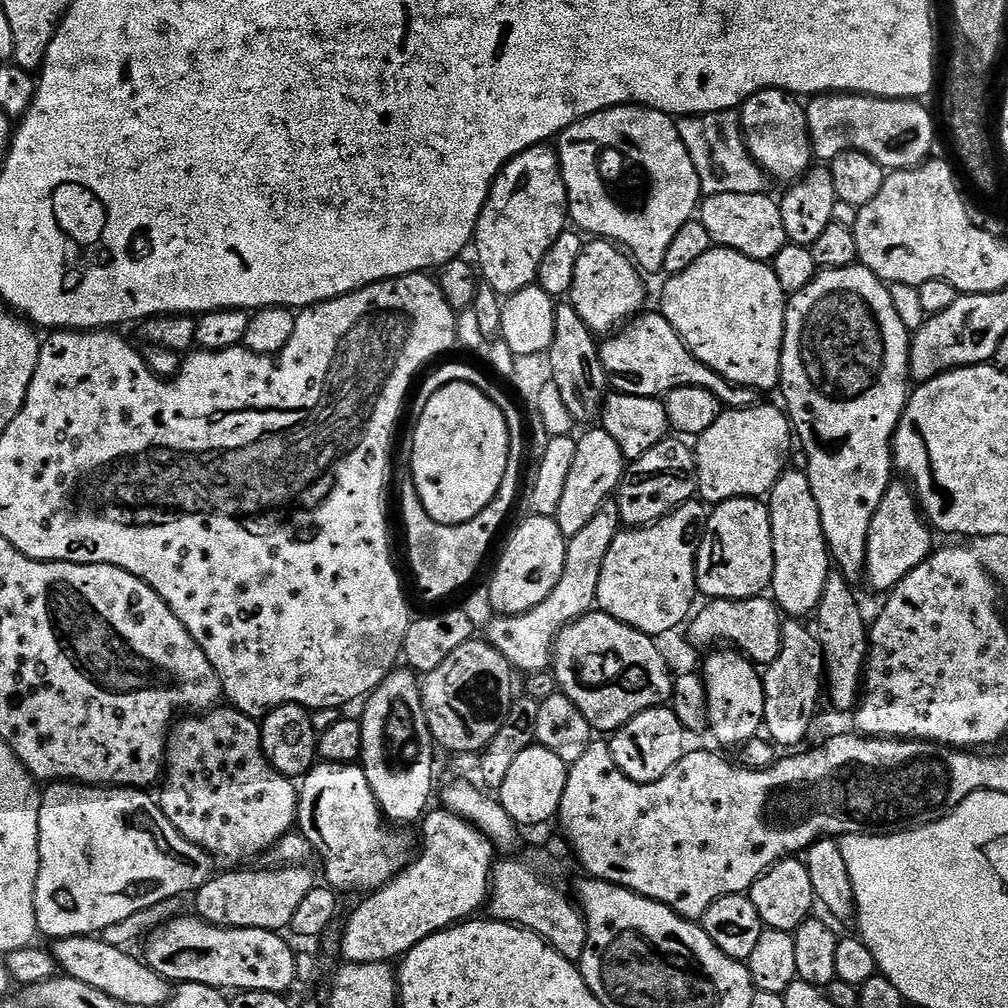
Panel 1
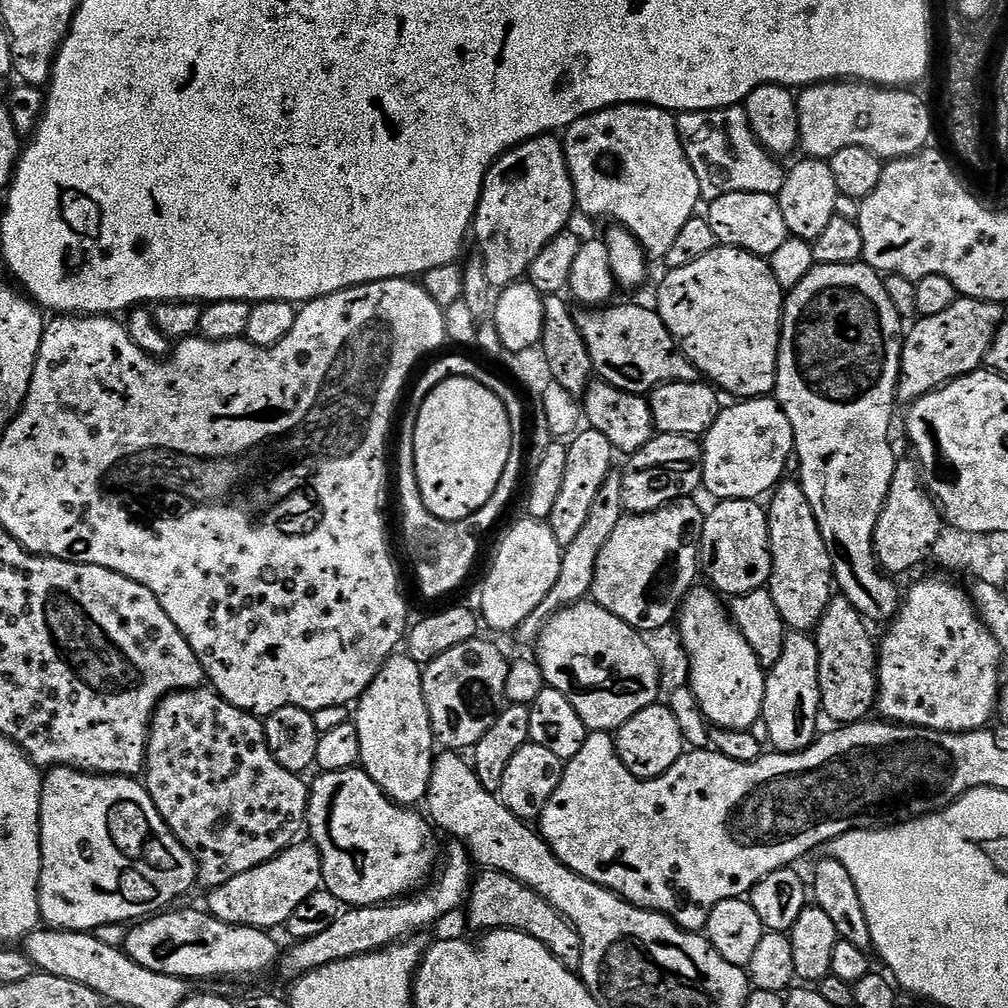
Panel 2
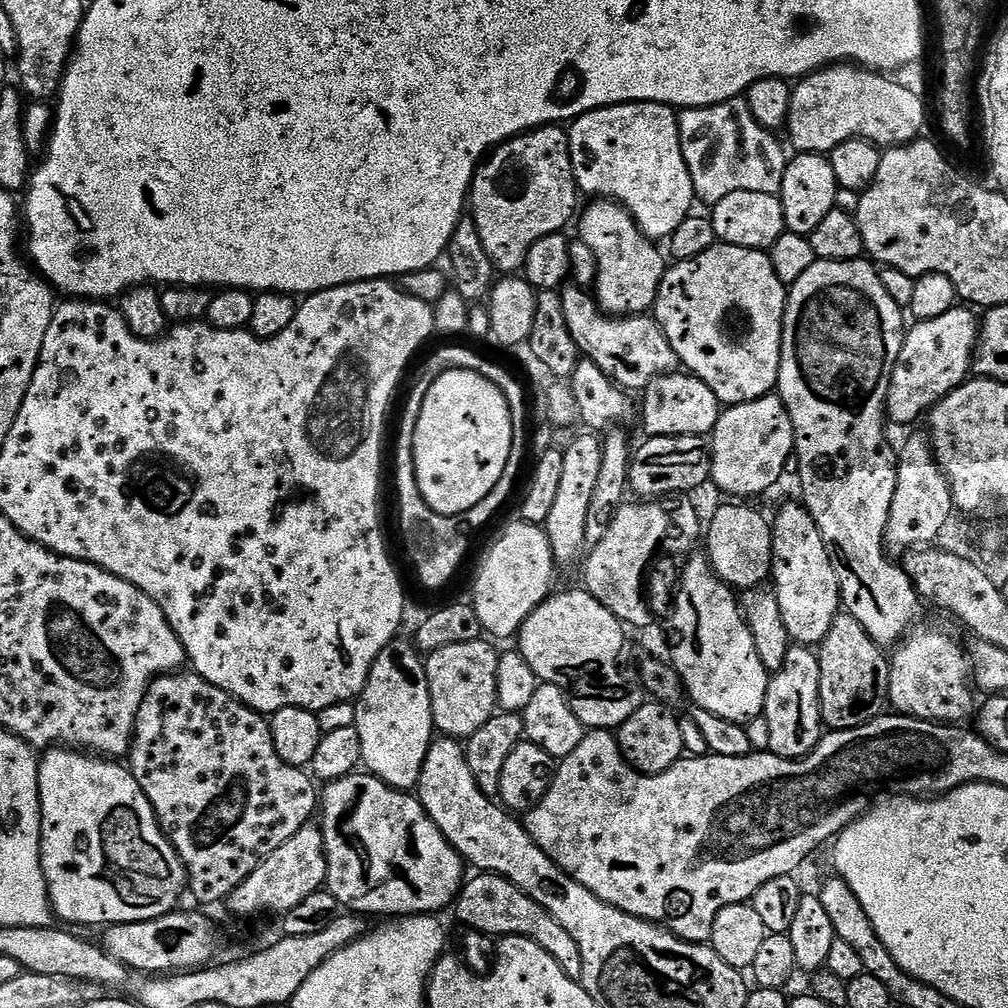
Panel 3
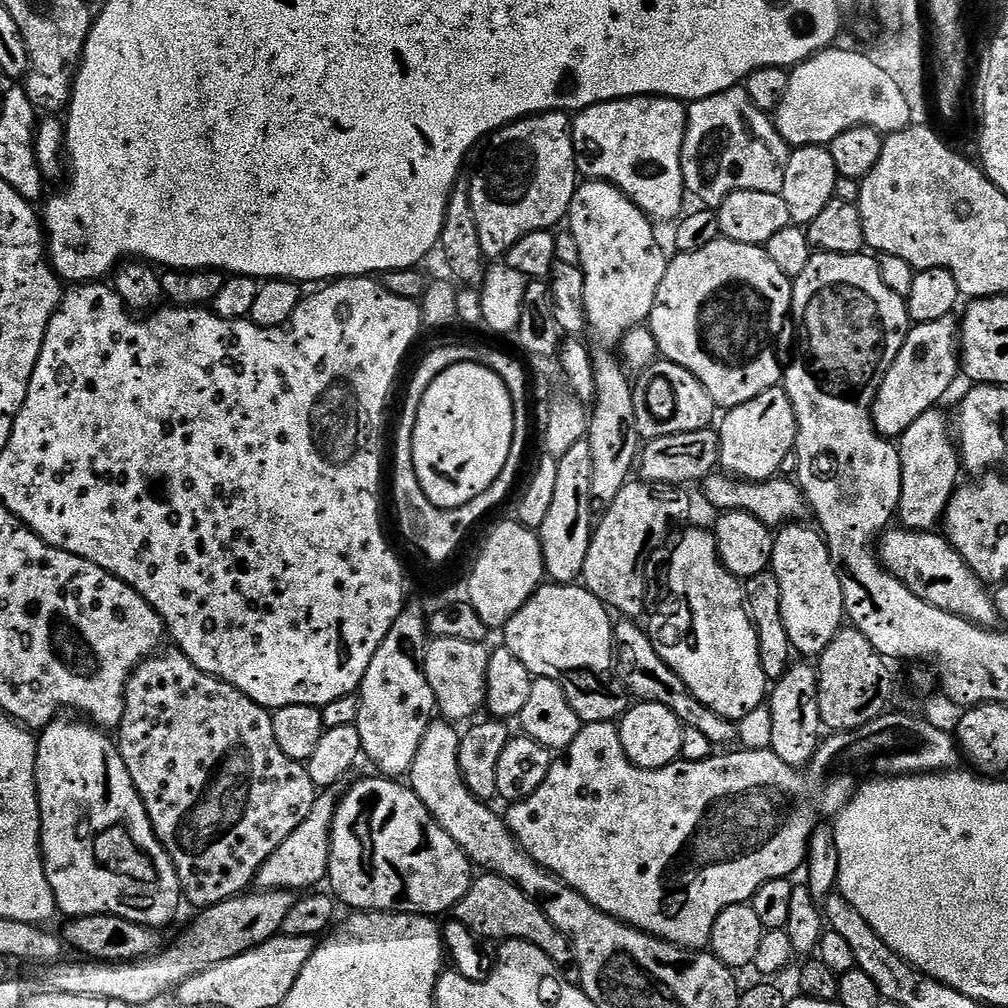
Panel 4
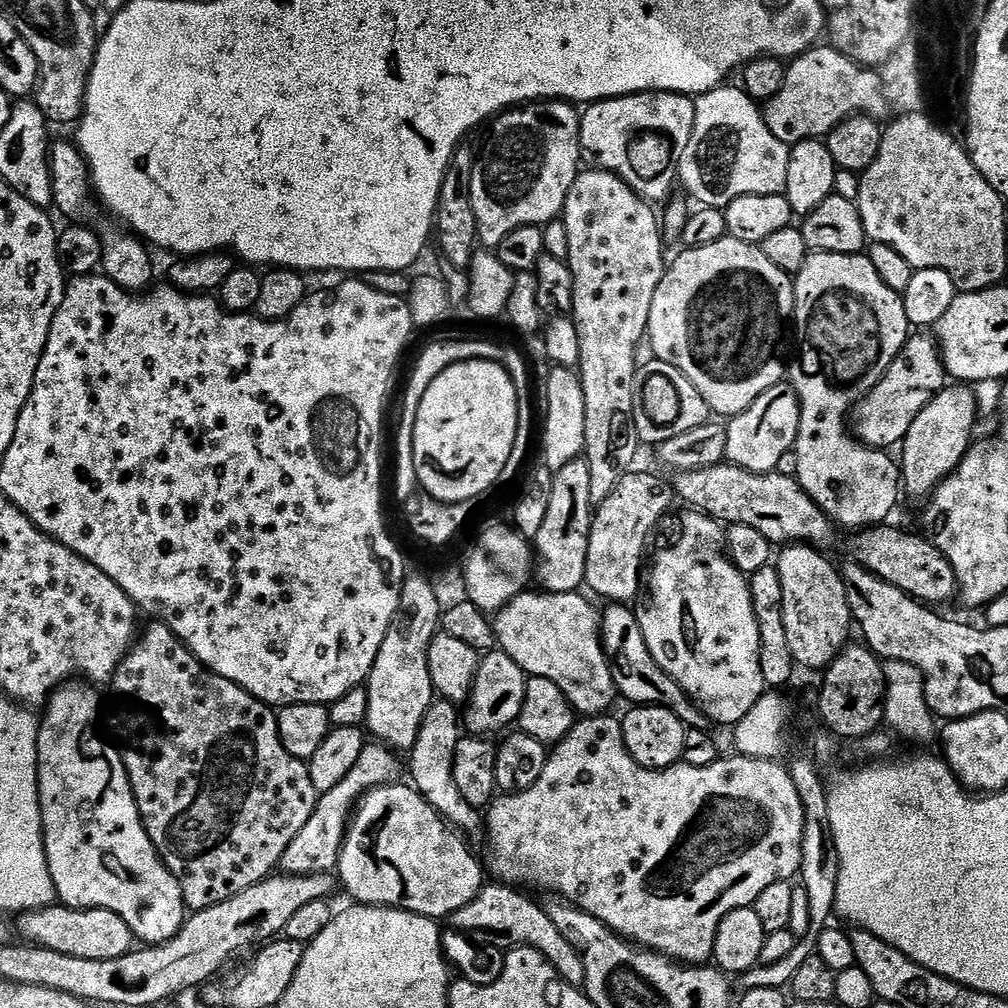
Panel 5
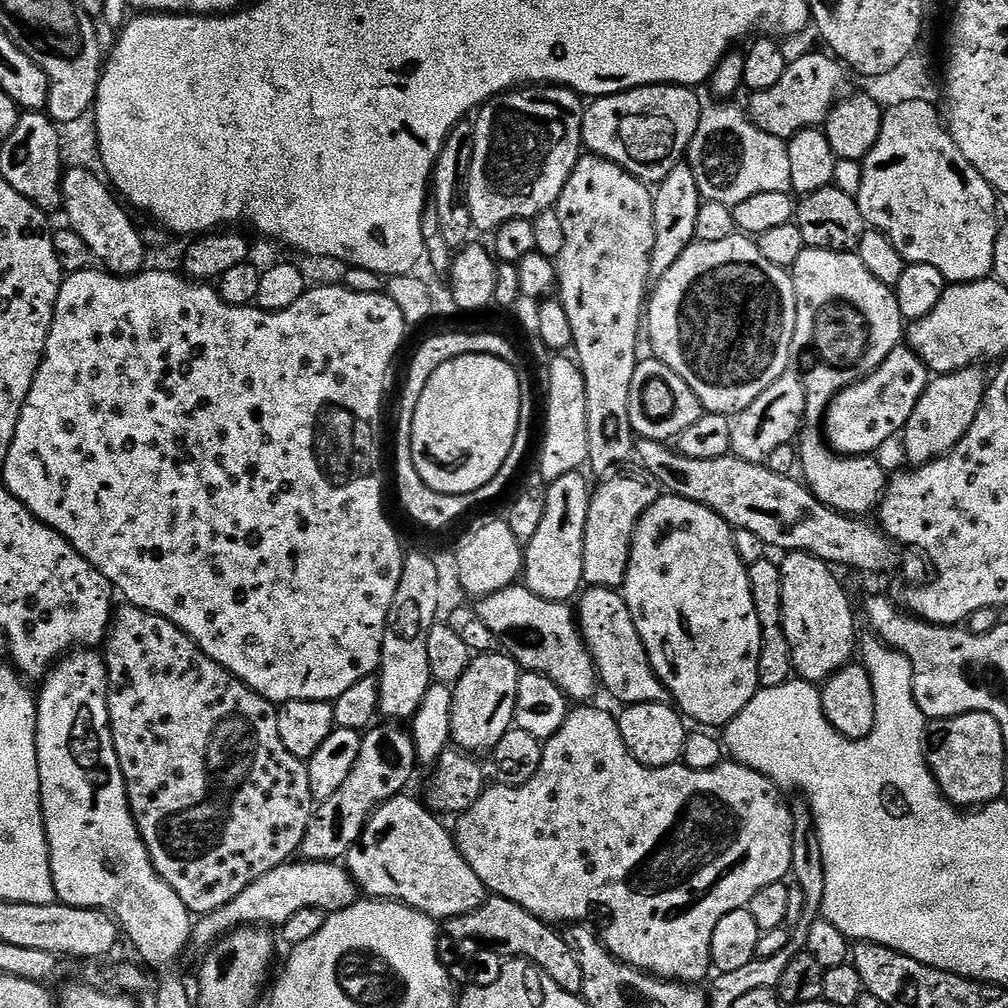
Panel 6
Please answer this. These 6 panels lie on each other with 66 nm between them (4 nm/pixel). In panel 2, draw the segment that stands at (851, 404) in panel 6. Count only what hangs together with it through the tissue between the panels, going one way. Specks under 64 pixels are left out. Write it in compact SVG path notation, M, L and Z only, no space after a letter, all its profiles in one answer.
M957 298L954 306L942 310L942 314L920 316L915 321L917 324L907 329L904 338L900 355L900 377L896 387L897 401L901 405L911 406L935 388L968 376L971 372L981 371L988 359L988 351L996 332L1005 318L1005 305L967 298Z

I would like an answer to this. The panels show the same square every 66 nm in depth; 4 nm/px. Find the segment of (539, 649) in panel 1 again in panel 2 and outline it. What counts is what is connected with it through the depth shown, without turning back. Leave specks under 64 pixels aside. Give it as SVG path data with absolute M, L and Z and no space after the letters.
M614 470L608 475L606 482L602 482L602 490L598 490L598 495L595 496L594 503L590 506L590 514L582 530L575 536L574 542L570 542L563 549L560 557L560 573L558 582L554 582L554 590L546 594L538 610L534 610L534 614L530 614L530 618L526 618L526 622L520 625L518 636L528 642L535 641L540 634L540 629L547 624L552 615L572 604L581 603L591 593L594 586L594 566L598 566L598 554L602 554L602 546L606 546L610 534L614 534L618 522L624 515L626 513L622 502L622 478L620 472Z

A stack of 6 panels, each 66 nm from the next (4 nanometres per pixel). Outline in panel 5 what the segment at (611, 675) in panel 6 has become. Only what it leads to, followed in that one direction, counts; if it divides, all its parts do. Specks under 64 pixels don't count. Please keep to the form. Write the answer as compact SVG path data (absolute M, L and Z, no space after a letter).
M612 602L603 609L600 616L600 640L604 643L604 652L612 665L612 677L616 683L617 693L624 696L632 706L655 706L669 708L688 728L697 728L703 732L709 731L708 715L700 705L691 698L654 662L654 654L650 654L650 646L646 646L646 638L642 634L640 624L636 620L636 612L627 603Z

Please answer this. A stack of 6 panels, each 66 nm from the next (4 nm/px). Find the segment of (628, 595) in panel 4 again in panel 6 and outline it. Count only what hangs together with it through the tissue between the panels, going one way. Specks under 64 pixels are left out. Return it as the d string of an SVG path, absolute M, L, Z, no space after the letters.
M620 474L609 475L600 485L595 485L590 514L586 514L582 570L584 584L594 588L623 589L624 580L628 577L628 559L632 553L632 539L636 537L636 527L644 511L654 506L658 495L657 485L647 479L644 481L636 476L616 475Z

